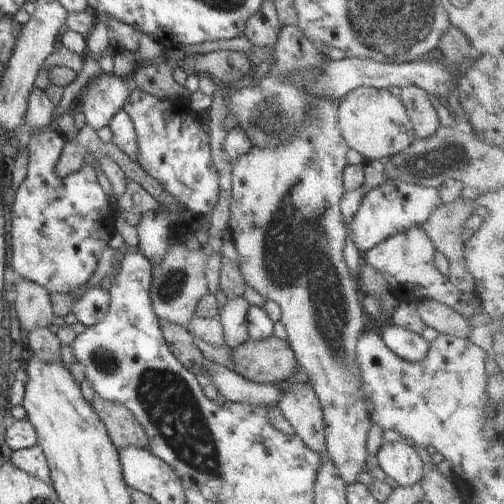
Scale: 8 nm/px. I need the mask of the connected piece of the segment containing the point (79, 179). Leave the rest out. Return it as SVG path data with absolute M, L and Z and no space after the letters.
M52 128L30 136L28 169L16 190L10 218L10 268L17 278L35 282L49 294L72 293L88 282L100 254L117 232L115 218L119 214L98 183L92 166L83 166L70 176L56 174L56 164L65 146L63 135Z

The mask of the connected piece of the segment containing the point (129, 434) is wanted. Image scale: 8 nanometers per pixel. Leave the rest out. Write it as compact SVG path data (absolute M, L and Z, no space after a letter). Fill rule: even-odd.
M94 394L91 406L104 423L108 436L117 449L128 446L150 449L144 428L126 406L104 400L98 394Z

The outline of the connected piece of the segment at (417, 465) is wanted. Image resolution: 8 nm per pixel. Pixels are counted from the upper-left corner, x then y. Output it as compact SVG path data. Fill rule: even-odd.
M401 440L382 443L377 458L390 482L400 486L414 486L416 482L421 482L425 464L411 442Z

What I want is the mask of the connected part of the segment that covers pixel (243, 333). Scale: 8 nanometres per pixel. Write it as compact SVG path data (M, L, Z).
M246 297L230 298L219 314L218 319L224 329L225 344L232 350L236 350L238 346L242 346L250 339L247 328L248 322L246 322L246 312L250 306Z

